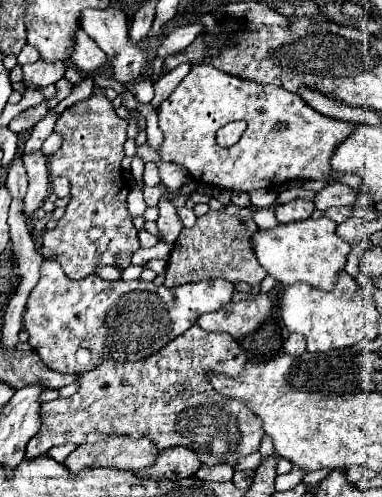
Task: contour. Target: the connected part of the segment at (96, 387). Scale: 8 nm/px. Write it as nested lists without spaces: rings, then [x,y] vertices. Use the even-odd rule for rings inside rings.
[[[193,325],[187,329],[183,335],[175,337],[169,341],[159,353],[153,353],[147,359],[141,361],[113,361],[105,359],[99,367],[93,371],[87,371],[79,375],[81,389],[69,399],[55,399],[49,403],[41,405],[41,429],[37,435],[27,443],[27,459],[35,459],[39,455],[45,455],[51,447],[63,445],[67,441],[75,445],[85,445],[85,443],[97,443],[107,435],[129,435],[131,439],[139,437],[149,437],[151,443],[163,451],[173,445],[187,447],[197,453],[201,465],[213,467],[227,463],[231,467],[237,465],[241,457],[247,457],[251,453],[259,451],[261,439],[263,439],[263,427],[257,415],[253,415],[243,401],[229,399],[221,393],[217,393],[209,381],[207,373],[219,373],[219,375],[233,375],[237,377],[247,363],[247,357],[241,349],[241,345],[229,335],[229,333],[207,333]]]

